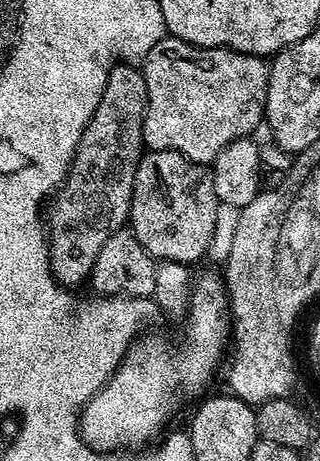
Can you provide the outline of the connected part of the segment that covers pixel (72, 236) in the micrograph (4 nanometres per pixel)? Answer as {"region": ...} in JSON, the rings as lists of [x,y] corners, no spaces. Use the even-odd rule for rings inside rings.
{"region":[[[122,61],[111,67],[100,105],[96,105],[96,113],[92,113],[80,137],[74,164],[44,211],[44,226],[50,241],[50,268],[55,281],[67,289],[75,289],[89,280],[96,257],[100,257],[100,249],[104,249],[104,241],[108,241],[112,233],[123,230],[130,218],[134,178],[144,154],[142,122],[146,116],[146,82],[137,66],[129,67],[126,63],[129,62]]]}

